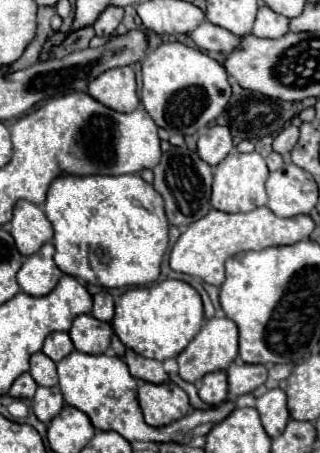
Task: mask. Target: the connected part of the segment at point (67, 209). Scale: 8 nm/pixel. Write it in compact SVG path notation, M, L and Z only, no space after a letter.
M59 175L53 179L53 183L49 185L47 191L47 199L43 203L43 211L47 215L47 219L53 225L53 245L55 245L55 263L57 267L67 273L73 275L79 281L91 283L91 285L101 285L101 287L129 287L129 285L147 285L153 283L159 277L159 269L161 269L161 261L163 255L167 251L169 239L167 239L167 231L169 231L169 221L165 217L165 209L163 209L163 197L155 191L155 187L147 181L143 181L139 175Z

